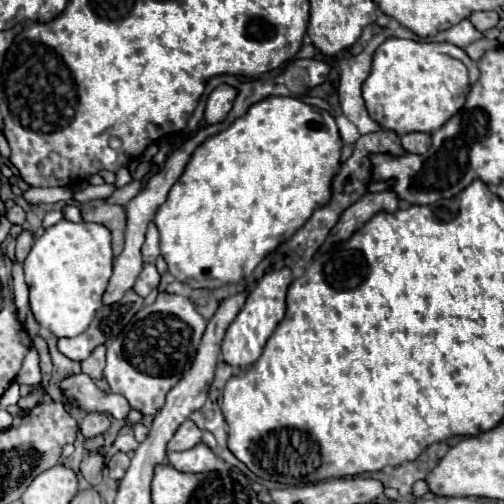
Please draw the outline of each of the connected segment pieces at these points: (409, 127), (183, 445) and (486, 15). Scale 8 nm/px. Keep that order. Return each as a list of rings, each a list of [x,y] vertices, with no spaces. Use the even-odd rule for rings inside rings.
[[[387,39],[373,55],[373,69],[367,81],[363,83],[363,99],[369,111],[369,117],[375,119],[381,127],[395,131],[397,135],[423,131],[437,131],[449,117],[453,117],[463,105],[471,91],[471,85],[479,79],[479,69],[475,61],[457,45],[449,43],[423,43],[411,39]]]
[[[187,419],[179,429],[177,429],[177,433],[173,435],[173,439],[169,441],[169,445],[167,445],[167,449],[169,451],[187,451],[187,449],[191,449],[191,447],[195,447],[195,445],[199,445],[201,443],[201,429],[191,421],[191,419]]]
[[[481,11],[481,13],[473,13],[471,17],[471,23],[479,29],[479,31],[487,31],[491,27],[497,27],[499,23],[499,15],[495,11]]]

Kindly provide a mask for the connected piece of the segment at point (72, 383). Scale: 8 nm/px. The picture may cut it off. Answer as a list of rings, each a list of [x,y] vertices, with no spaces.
[[[85,373],[73,375],[73,377],[65,379],[61,385],[63,385],[65,393],[73,397],[75,405],[87,413],[95,411],[95,413],[107,413],[115,419],[125,419],[131,411],[129,401],[125,401],[125,397],[99,389],[93,383],[93,379]]]

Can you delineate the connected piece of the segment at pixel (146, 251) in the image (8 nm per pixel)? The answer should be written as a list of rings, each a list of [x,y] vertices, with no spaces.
[[[151,223],[149,229],[147,229],[145,245],[143,245],[143,261],[155,263],[157,255],[159,255],[159,233],[157,233],[157,227]]]

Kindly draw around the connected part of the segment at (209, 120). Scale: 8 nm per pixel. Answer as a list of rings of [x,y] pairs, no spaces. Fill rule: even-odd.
[[[219,85],[211,91],[205,107],[205,123],[215,125],[225,121],[229,111],[233,109],[233,101],[237,99],[237,87],[231,85]]]

